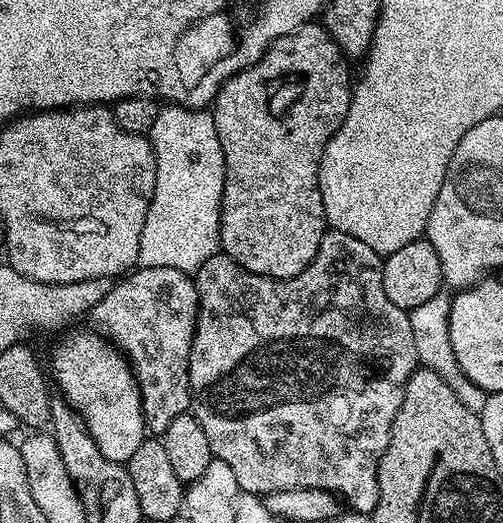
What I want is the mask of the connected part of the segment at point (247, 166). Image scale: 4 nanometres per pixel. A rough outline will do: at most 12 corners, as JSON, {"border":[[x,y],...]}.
{"border":[[324,25],[279,36],[211,103],[219,246],[299,276],[319,164],[353,99]]}

